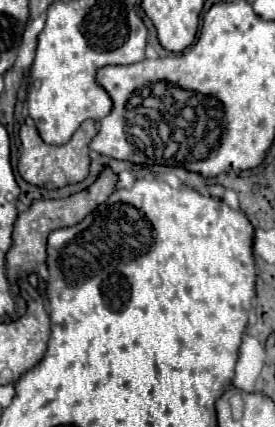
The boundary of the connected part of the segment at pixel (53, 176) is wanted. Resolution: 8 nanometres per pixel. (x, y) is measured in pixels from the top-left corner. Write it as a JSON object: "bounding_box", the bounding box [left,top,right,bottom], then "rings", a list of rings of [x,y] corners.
{"bounding_box":[17,120,97,188],"rings":[[[85,120],[67,144],[51,146],[41,140],[33,122],[25,122],[19,130],[21,154],[19,154],[17,168],[21,178],[39,188],[63,188],[63,186],[85,180],[89,174],[89,142],[93,140],[95,134],[97,134],[95,120]]]}

